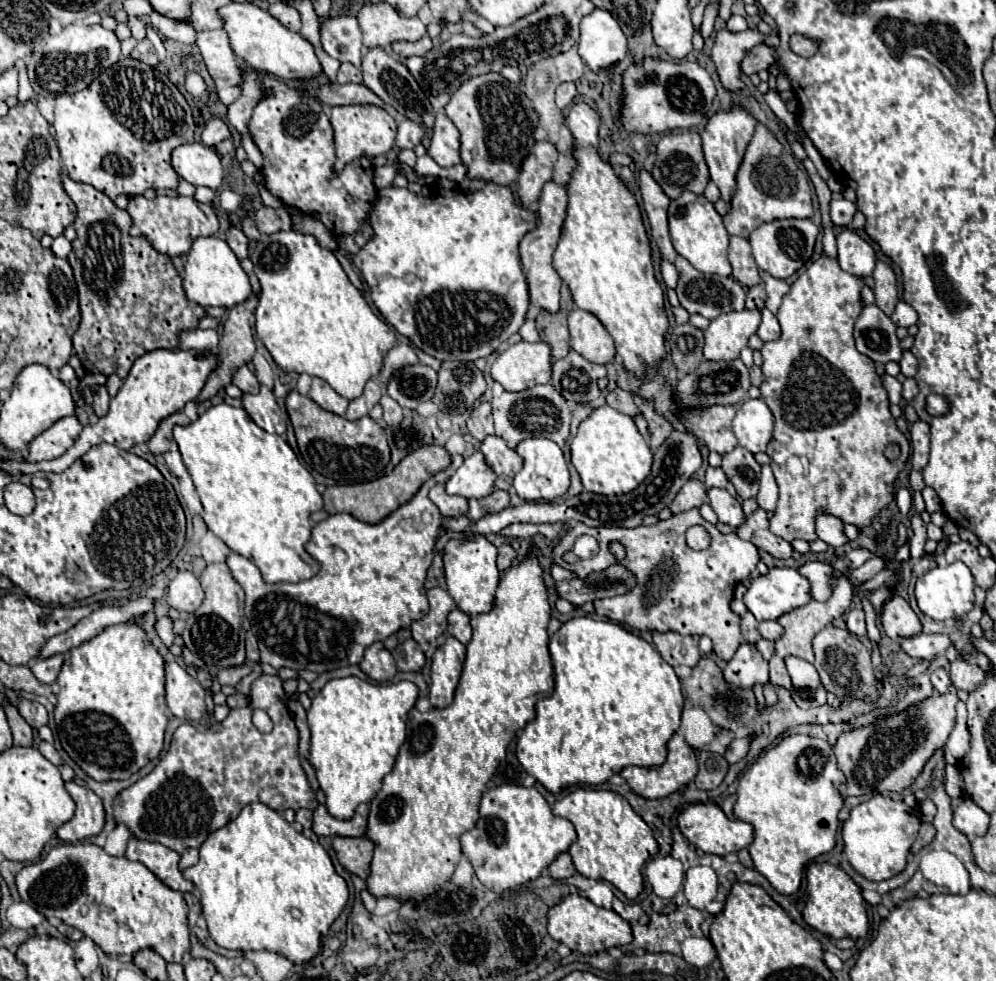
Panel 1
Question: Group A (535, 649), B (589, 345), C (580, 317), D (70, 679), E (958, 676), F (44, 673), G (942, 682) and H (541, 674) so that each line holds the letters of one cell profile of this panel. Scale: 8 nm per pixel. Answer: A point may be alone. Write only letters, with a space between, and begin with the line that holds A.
A H
B C
D
E
F
G

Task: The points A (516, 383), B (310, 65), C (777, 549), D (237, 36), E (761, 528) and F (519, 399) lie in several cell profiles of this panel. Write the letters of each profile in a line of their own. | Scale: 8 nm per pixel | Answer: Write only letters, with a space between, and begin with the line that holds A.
A
B D
C E
F

